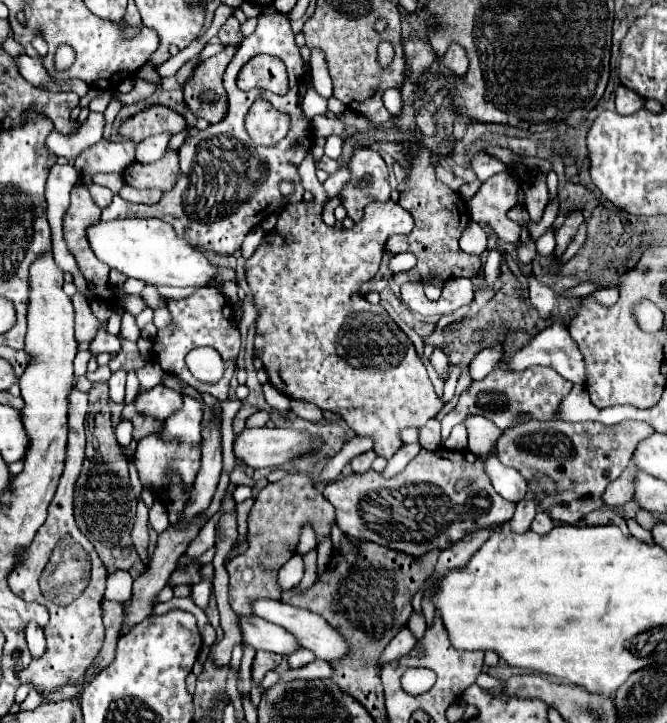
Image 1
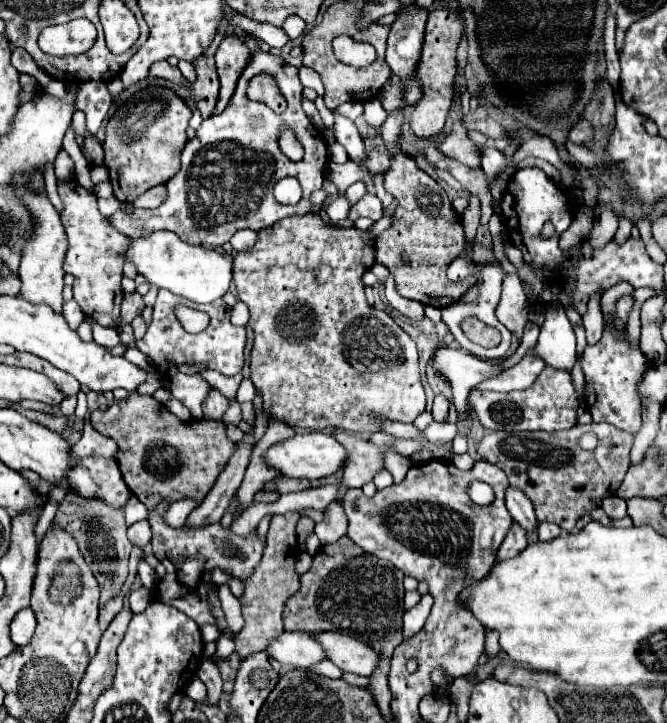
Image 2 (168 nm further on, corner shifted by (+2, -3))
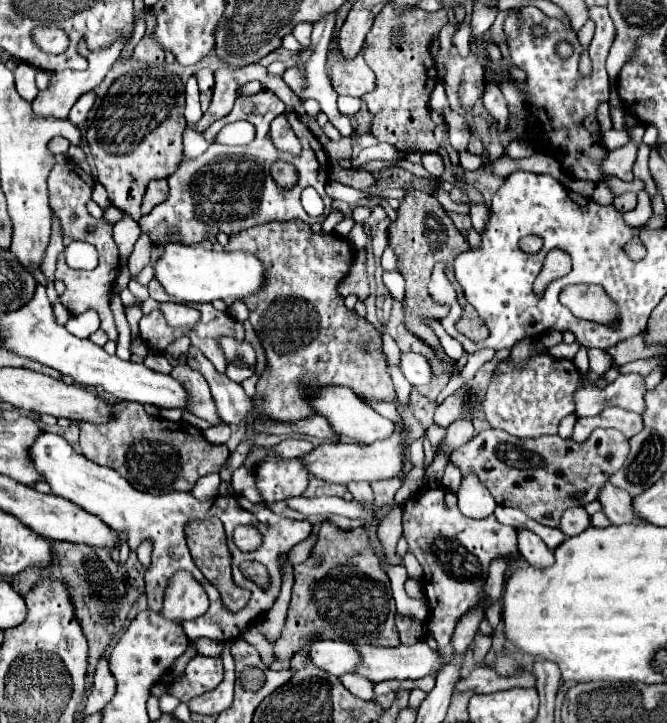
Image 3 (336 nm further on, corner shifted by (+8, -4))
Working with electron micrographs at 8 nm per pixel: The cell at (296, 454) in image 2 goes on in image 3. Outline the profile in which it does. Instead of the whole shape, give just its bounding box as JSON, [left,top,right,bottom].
[304,425,404,483]

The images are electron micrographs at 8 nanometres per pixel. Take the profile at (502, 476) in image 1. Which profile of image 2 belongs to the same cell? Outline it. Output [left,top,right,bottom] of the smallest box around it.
[504,486,536,530]

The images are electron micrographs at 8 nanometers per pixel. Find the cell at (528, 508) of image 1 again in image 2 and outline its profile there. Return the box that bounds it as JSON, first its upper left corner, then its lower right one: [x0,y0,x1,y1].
[496,522,528,558]

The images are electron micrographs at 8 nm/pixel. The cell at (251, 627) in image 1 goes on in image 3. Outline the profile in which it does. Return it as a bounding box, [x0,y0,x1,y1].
[310,641,362,675]

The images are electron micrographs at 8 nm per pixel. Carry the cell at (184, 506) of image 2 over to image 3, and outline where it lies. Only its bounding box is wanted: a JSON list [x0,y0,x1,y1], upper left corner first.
[192,473,220,499]

